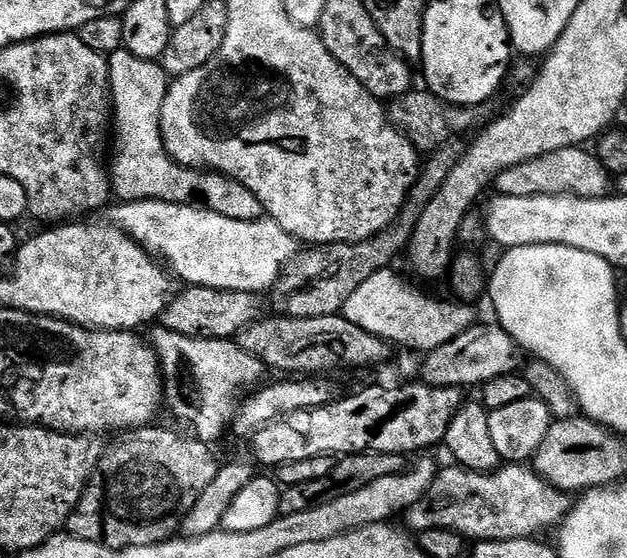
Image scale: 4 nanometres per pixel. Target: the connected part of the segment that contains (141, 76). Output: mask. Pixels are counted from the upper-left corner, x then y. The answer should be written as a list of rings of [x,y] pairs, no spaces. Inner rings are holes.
[[[128,55],[120,59],[121,57],[112,57],[108,59],[108,89],[110,92],[110,111],[112,114],[112,134],[114,133],[114,145],[110,147],[110,155],[114,157],[113,161],[110,161],[110,191],[117,200],[120,201],[131,201],[136,202],[138,200],[144,199],[160,199],[165,203],[186,203],[191,204],[196,200],[201,201],[201,204],[209,211],[222,213],[224,217],[229,217],[231,220],[236,221],[246,221],[247,223],[252,223],[254,220],[261,218],[263,216],[263,207],[260,202],[248,189],[246,189],[242,184],[234,182],[231,179],[226,178],[217,172],[202,172],[197,168],[181,167],[179,163],[173,162],[171,158],[168,157],[168,152],[164,150],[164,139],[161,135],[160,129],[160,110],[164,104],[164,97],[168,93],[168,88],[170,86],[170,77],[164,72],[163,66],[159,62],[143,59],[142,57],[134,57],[133,55]]]

